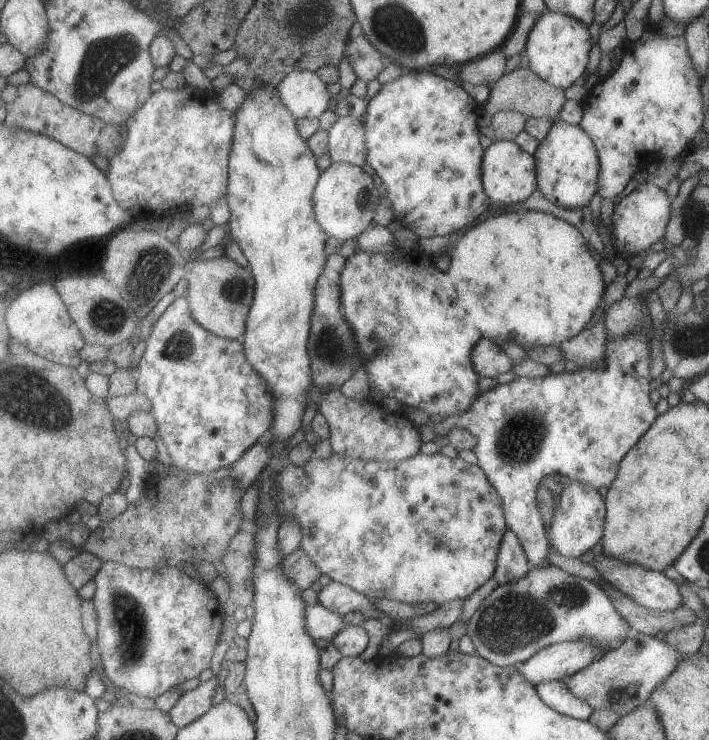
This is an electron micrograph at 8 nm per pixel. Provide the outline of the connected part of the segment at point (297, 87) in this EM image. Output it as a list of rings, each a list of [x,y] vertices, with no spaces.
[[[313,71],[290,72],[279,84],[278,91],[297,119],[325,114],[333,98],[326,80]]]

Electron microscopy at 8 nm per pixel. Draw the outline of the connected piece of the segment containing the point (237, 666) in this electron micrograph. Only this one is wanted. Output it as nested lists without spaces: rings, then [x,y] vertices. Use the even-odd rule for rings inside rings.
[[[225,660],[222,666],[227,669],[227,675],[223,683],[225,698],[233,701],[233,704],[242,706],[247,714],[250,714],[251,720],[256,723],[258,721],[257,709],[252,703],[246,687],[247,663],[245,661],[233,662]]]

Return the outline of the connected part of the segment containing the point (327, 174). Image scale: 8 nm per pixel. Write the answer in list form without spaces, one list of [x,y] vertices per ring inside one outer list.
[[[334,162],[319,177],[318,186],[314,194],[315,210],[318,214],[319,224],[327,231],[327,234],[339,240],[357,239],[372,224],[373,218],[379,210],[379,204],[385,195],[379,192],[379,185],[372,174],[367,174],[367,169],[362,166]]]

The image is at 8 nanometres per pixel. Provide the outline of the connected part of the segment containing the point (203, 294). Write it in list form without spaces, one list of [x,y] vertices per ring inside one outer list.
[[[223,255],[190,264],[185,279],[188,280],[188,297],[195,320],[220,337],[242,340],[256,297],[256,278],[252,268],[243,268],[233,258]]]

